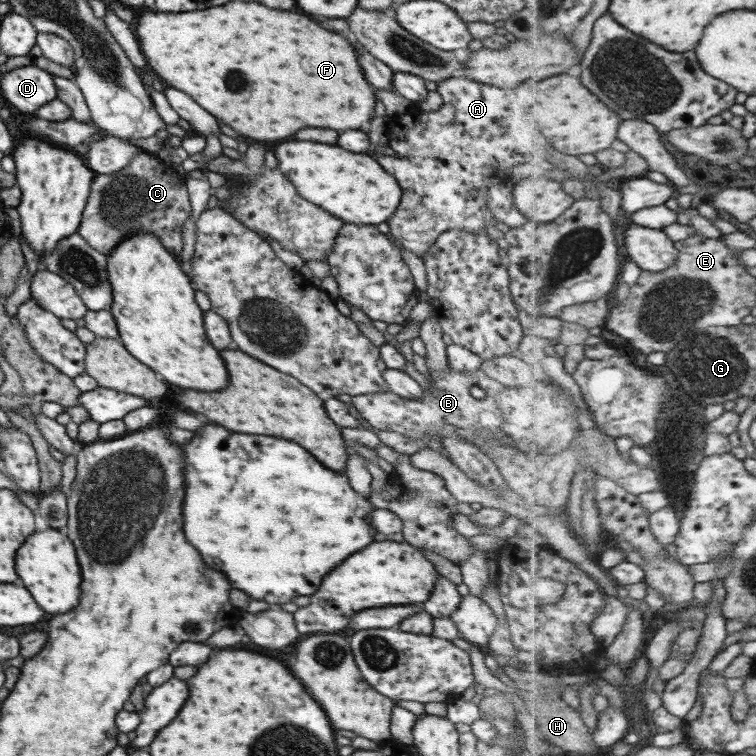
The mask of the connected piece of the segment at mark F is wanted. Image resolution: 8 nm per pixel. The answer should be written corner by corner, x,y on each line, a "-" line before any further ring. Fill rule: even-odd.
229,2
223,6
197,10
197,12
143,12
137,22
137,42
141,46
141,54
145,56
151,70
171,88
185,92
191,100
195,100
203,110
207,110
211,116
215,116
219,122
227,124
231,130
255,138
255,140
283,140
291,134
295,134
299,128
331,128
331,130
357,130
363,122
369,120
369,114
373,110
373,92
367,86
359,66
357,58
349,46
349,42
333,32
327,32
319,28
315,22
311,22
307,16
293,14
293,12
279,12
273,8
265,8
259,2

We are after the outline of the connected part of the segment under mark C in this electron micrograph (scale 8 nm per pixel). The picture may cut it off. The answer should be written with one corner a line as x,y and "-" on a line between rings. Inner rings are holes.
145,151
138,152
125,168
115,172
115,178
114,180
111,180
111,178
95,178
95,180
92,180
76,233
91,248
107,256
108,252
117,243
120,243
121,239
129,235
136,235
141,231
147,231
153,233
167,251
175,257
179,256
183,246
181,236
183,223
191,213
184,178
171,168
171,164
164,163
158,160
155,155

